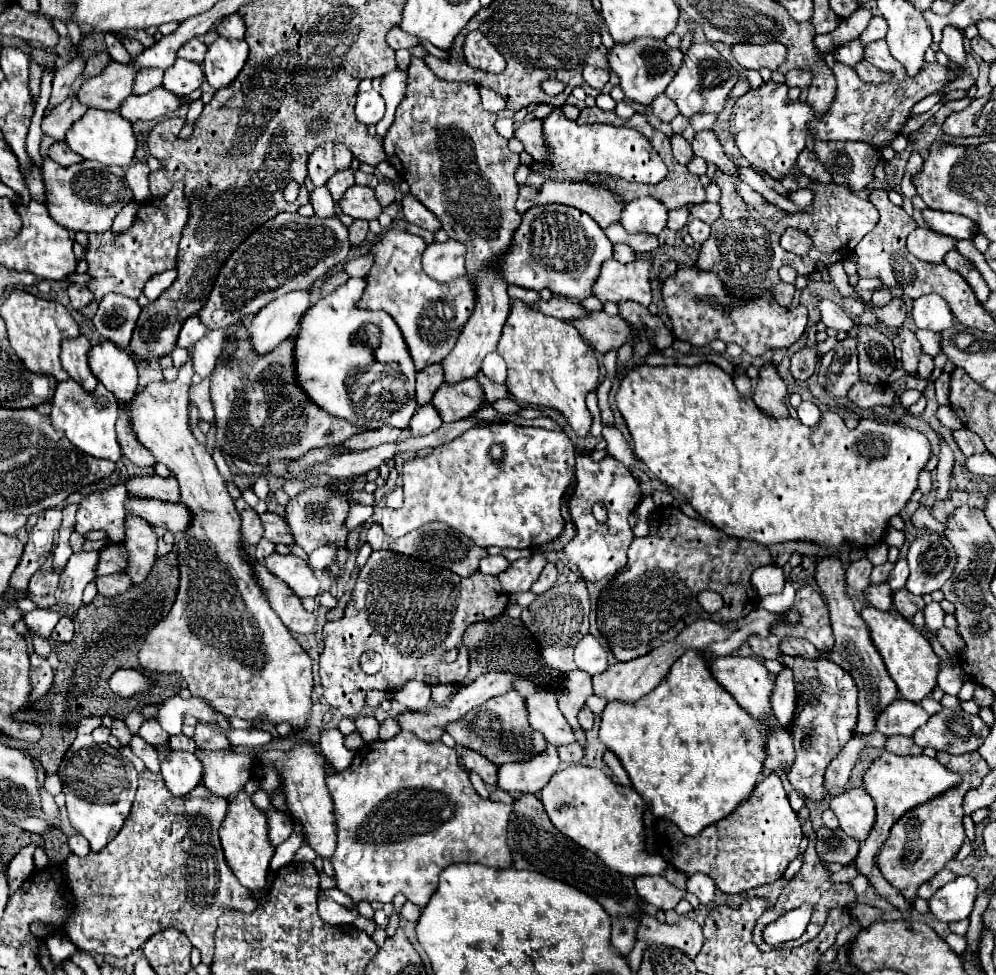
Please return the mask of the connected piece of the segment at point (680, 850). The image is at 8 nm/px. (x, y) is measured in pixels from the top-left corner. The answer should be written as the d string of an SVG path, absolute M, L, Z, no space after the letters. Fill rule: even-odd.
M774 773L756 785L752 797L740 805L732 817L724 817L724 821L718 821L716 825L708 825L702 833L688 837L676 825L658 821L656 835L660 853L672 867L688 877L704 873L714 881L716 889L730 895L746 893L780 879L788 863L798 855L802 841L798 815L792 811L782 781Z

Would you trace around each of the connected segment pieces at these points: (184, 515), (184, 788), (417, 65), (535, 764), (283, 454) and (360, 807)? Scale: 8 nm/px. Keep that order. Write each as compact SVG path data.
M126 499L126 511L144 517L152 527L162 527L176 535L184 535L192 525L192 513L182 503Z
M170 751L170 755L162 761L160 773L170 793L176 797L182 797L198 785L202 777L202 765L192 753Z
M412 57L406 97L384 137L386 159L410 185L410 193L440 219L452 239L468 245L466 277L474 283L476 305L452 353L442 361L444 381L452 385L474 377L482 359L496 351L512 305L506 293L508 283L494 269L494 261L508 253L522 221L514 207L518 197L514 171L520 157L508 149L508 141L496 133L494 123L496 115L482 109L476 83L444 81L432 73L424 59Z
M548 745L540 757L526 763L506 763L498 769L498 787L512 795L538 793L560 767L558 749Z
M236 323L226 337L226 343L236 347L234 355L218 359L212 371L210 393L216 411L216 441L222 449L248 463L302 457L310 449L338 445L366 431L346 419L332 417L302 391L294 361L294 341L296 337L288 337L274 351L258 355L252 349L248 327Z
M400 731L398 735L394 735L388 741L374 741L370 745L364 745L364 749L358 749L352 765L342 773L328 775L326 785L330 789L330 795L334 801L334 813L336 813L336 821L338 821L338 847L336 847L336 853L332 857L332 867L336 871L336 887L340 891L344 891L354 901L354 905L358 905L360 901L392 903L392 899L398 893L404 893L408 901L416 903L418 907L424 907L430 901L430 897L436 893L440 871L450 863L482 863L482 865L496 867L496 869L510 869L512 867L512 855L510 855L510 849L506 845L506 827L508 827L508 819L510 819L512 809L506 807L506 803L482 799L474 791L464 765L460 765L458 753L442 743L424 743L424 741L418 741L412 733Z

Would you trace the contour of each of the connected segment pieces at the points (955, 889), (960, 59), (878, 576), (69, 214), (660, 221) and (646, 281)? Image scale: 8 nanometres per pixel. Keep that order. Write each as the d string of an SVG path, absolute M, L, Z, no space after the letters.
M956 877L928 899L928 909L938 921L962 921L970 917L976 895L976 881L972 877Z
M946 25L944 27L944 37L940 41L940 51L944 51L950 59L952 65L964 67L966 63L966 51L964 51L964 35L960 29Z
M884 563L884 565L874 567L874 569L872 569L872 575L870 575L870 581L872 581L872 583L884 583L884 581L888 579L892 567L894 567L892 563Z
M44 159L42 173L48 189L48 213L56 223L64 225L70 231L108 231L120 209L134 199L122 167L104 167L96 161L82 161L78 165L62 167L50 159Z
M642 197L626 205L620 223L628 233L642 231L648 235L660 235L660 231L666 227L666 219L668 211L664 209L664 205L660 205L660 201L652 197Z
M638 257L628 265L620 265L614 259L604 261L600 275L592 285L592 295L604 303L636 301L644 307L650 305L650 261Z

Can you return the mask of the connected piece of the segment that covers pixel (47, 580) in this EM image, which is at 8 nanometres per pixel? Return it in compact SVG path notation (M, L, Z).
M36 571L30 579L30 593L32 595L48 595L56 591L58 575L54 571Z

